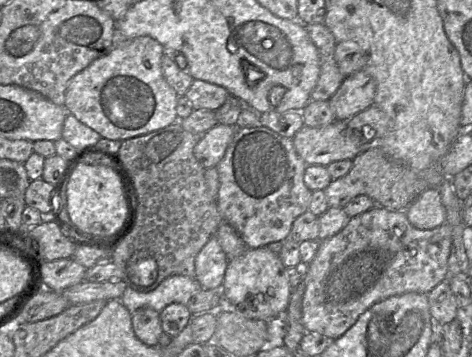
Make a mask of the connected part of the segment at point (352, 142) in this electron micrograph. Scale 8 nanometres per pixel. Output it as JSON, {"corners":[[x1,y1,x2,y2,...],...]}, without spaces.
{"corners":[[335,120,324,127,302,126,292,138,294,148,300,158,307,165,322,165,327,167,330,163,339,160,353,160,358,154,368,149,368,140,362,132,360,137,351,136,346,121]]}

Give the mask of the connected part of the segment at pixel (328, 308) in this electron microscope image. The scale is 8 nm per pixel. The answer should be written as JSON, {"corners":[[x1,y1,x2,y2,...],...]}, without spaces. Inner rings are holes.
{"corners":[[375,206,371,210,359,214,349,219,346,226,337,234,329,237,325,240,319,241,318,250,314,258,303,268,303,282,305,283,305,291,302,299,302,324,305,332,316,332,324,335,332,340,338,339,349,328,351,328,358,318,374,304,390,298,392,296,399,296,406,293,423,293,427,294,435,286,448,278,448,259,450,256,452,247,452,227,448,223,444,223,441,226,430,229,421,230,415,228,408,221,405,211,392,211,381,206]]}

